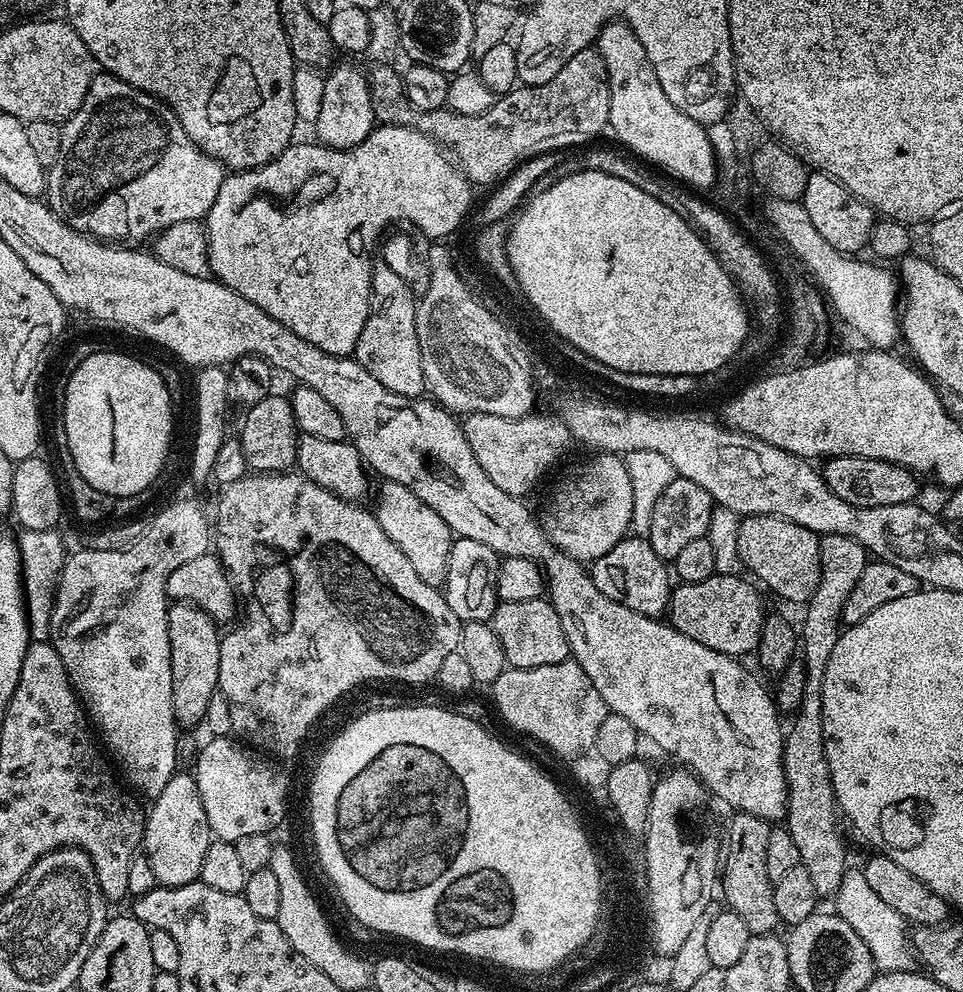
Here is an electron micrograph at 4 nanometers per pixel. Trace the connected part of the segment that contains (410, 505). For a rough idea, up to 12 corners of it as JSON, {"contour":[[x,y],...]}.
{"contour":[[385,479],[374,508],[426,586],[446,578],[450,526]]}

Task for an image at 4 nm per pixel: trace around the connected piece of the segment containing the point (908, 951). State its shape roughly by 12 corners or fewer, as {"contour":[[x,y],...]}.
{"contour":[[845,871],[834,903],[869,947],[879,971],[918,960],[907,921]]}

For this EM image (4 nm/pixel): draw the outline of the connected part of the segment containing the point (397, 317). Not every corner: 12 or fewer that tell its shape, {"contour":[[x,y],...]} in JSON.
{"contour":[[381,258],[354,358],[386,390],[425,395],[418,296]]}

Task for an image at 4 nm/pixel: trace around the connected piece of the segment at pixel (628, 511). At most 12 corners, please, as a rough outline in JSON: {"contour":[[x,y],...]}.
{"contour":[[596,454],[557,482],[542,527],[597,560],[629,535],[630,470]]}

